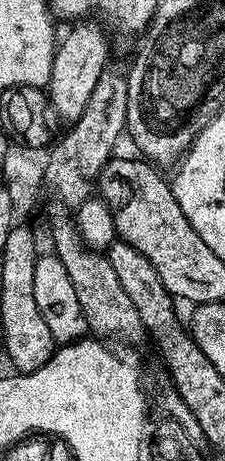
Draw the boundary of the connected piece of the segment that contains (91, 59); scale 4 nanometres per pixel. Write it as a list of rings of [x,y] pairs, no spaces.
[[[77,21],[65,36],[60,36],[59,42],[53,48],[53,64],[51,77],[47,88],[47,98],[51,104],[54,116],[66,119],[66,124],[72,124],[80,117],[87,106],[87,101],[98,84],[99,75],[110,62],[109,39],[105,36],[106,28],[97,21]]]

